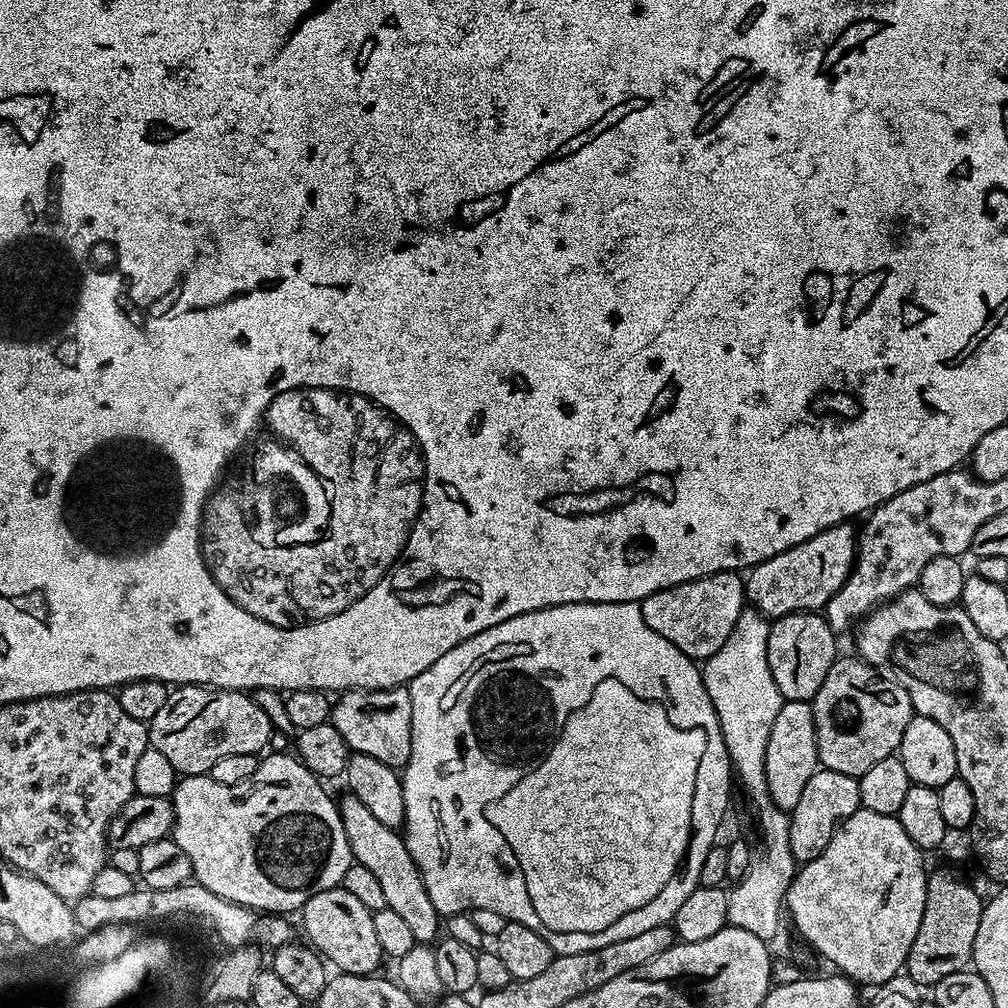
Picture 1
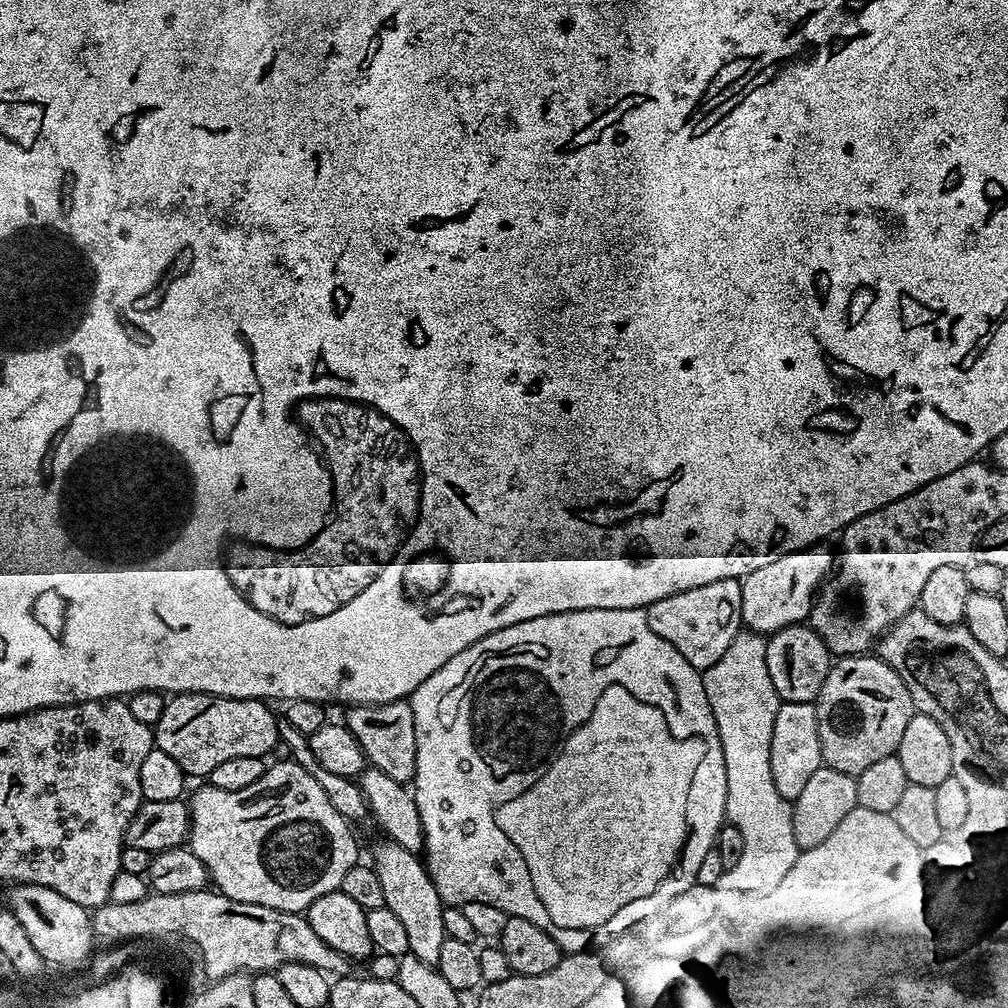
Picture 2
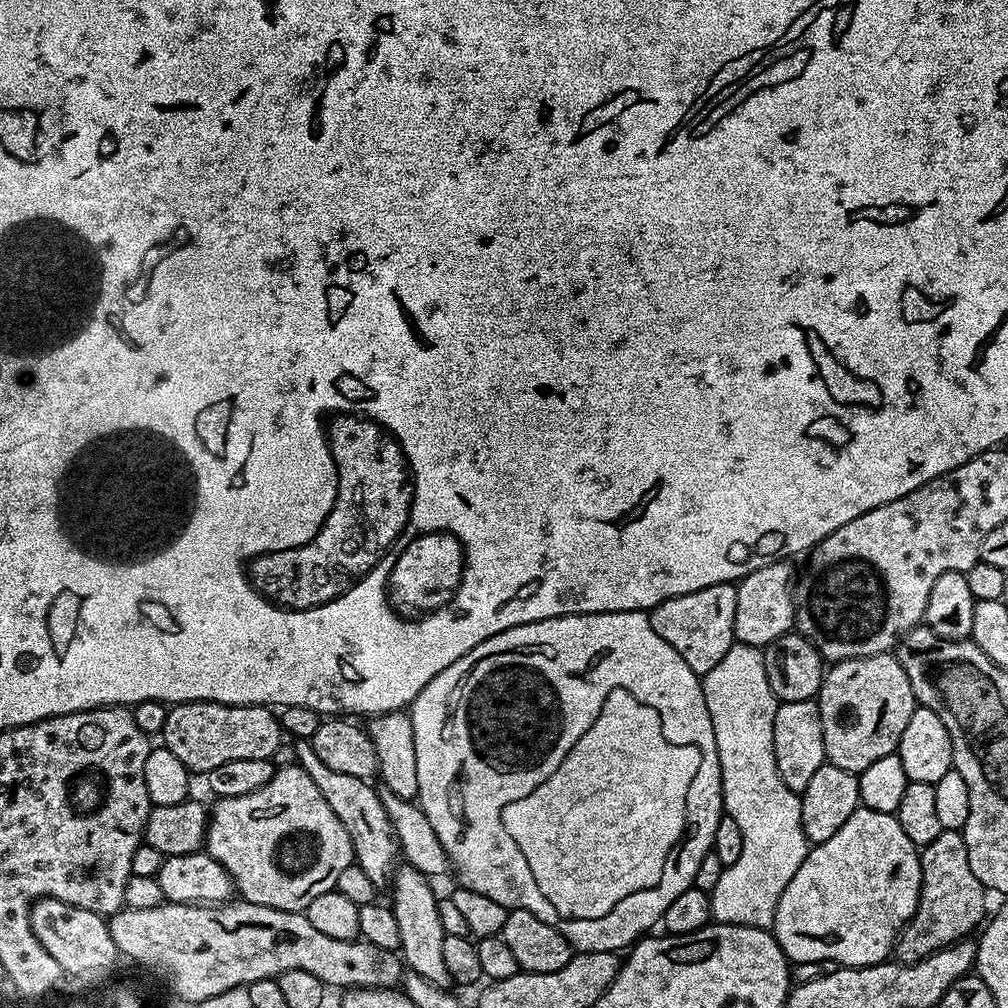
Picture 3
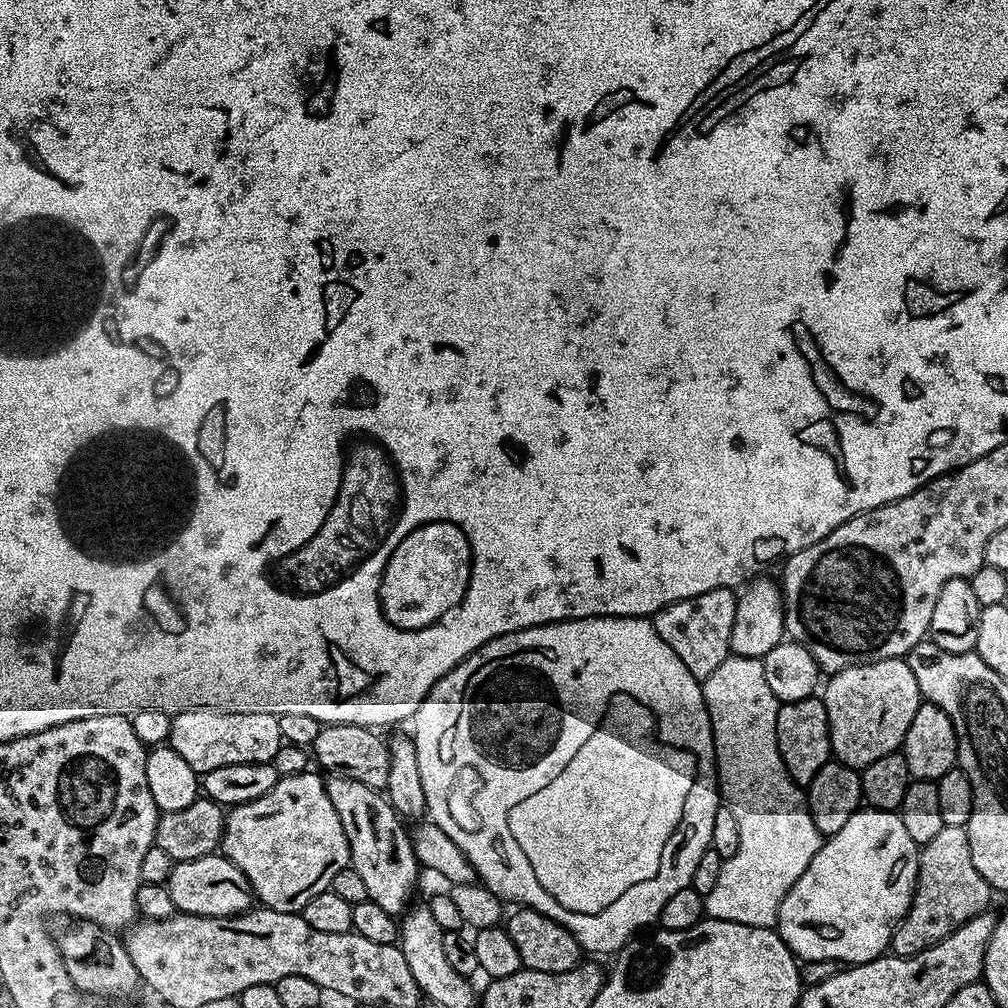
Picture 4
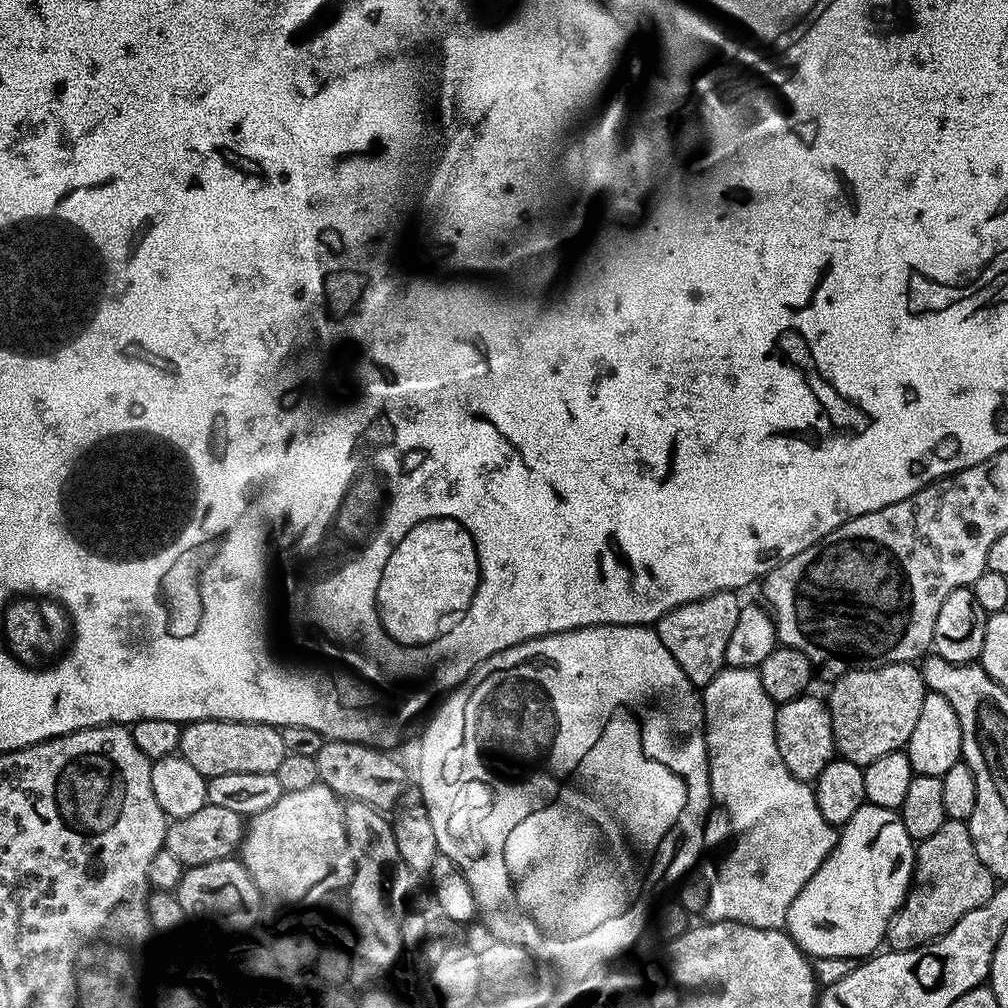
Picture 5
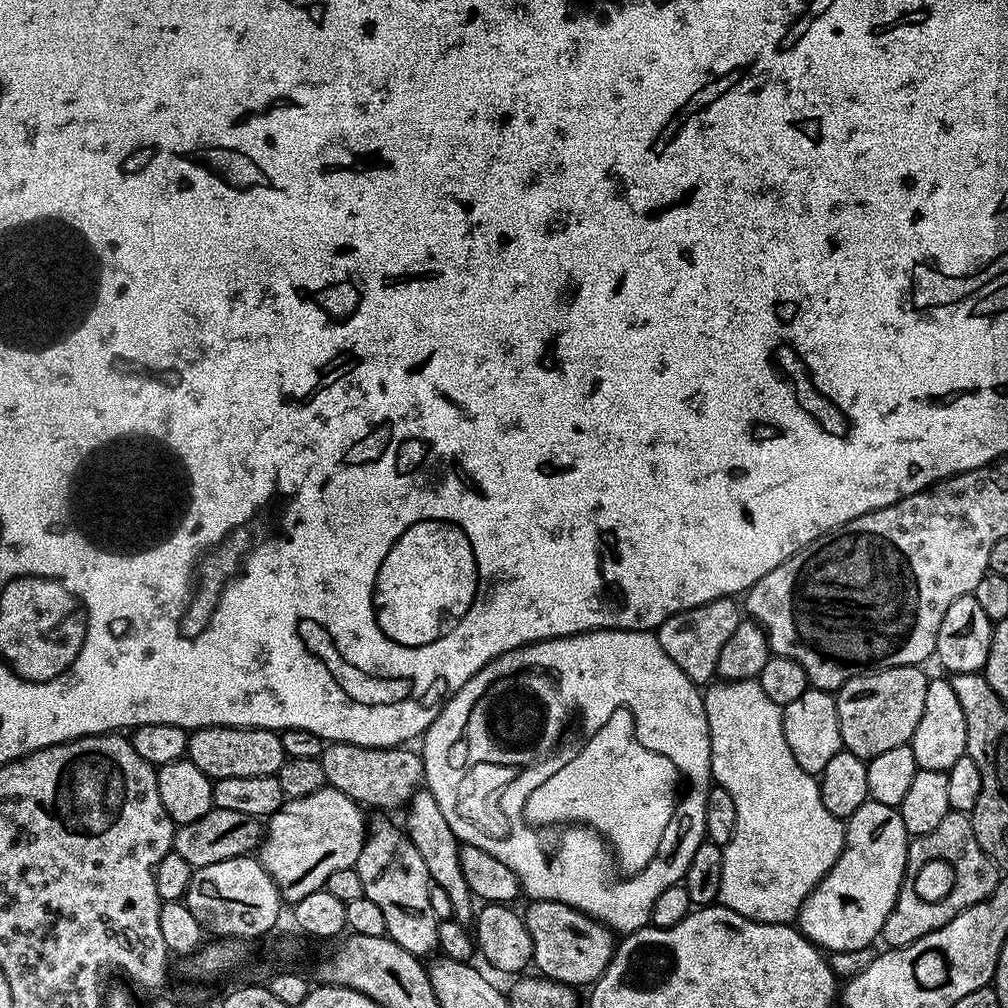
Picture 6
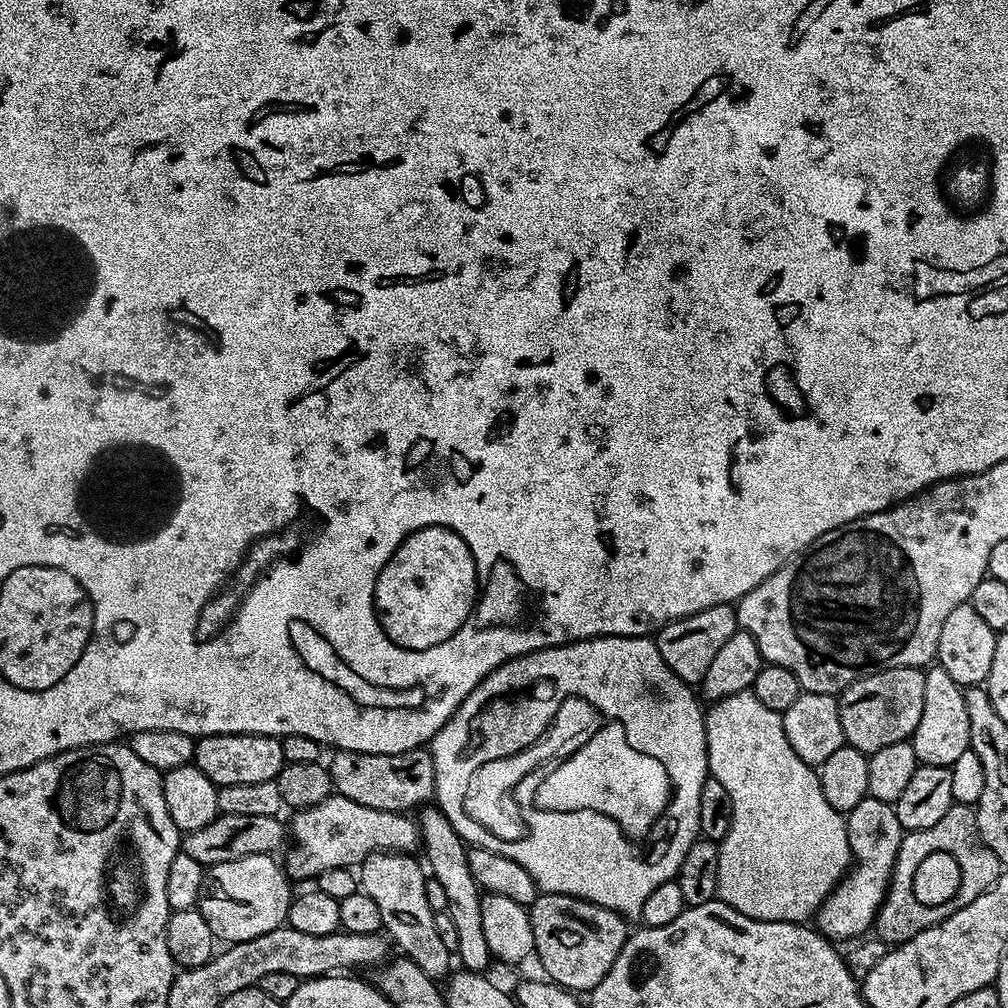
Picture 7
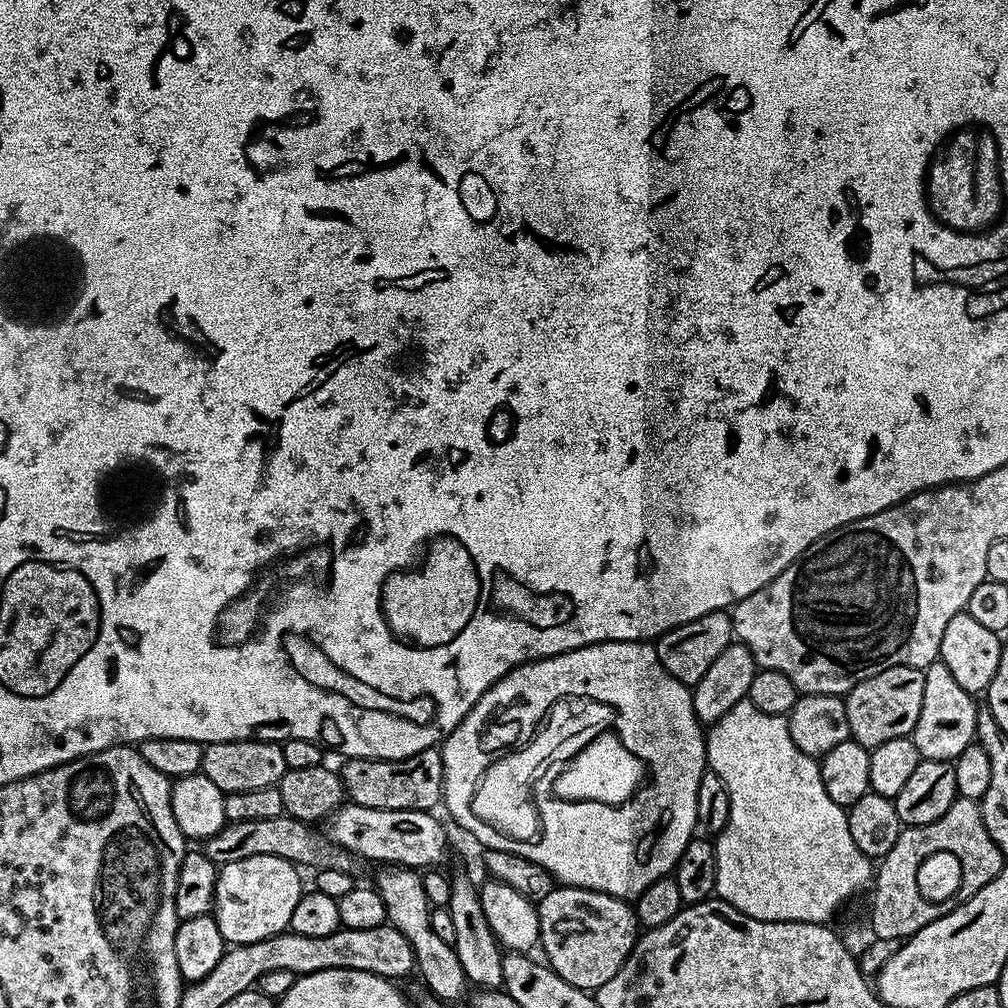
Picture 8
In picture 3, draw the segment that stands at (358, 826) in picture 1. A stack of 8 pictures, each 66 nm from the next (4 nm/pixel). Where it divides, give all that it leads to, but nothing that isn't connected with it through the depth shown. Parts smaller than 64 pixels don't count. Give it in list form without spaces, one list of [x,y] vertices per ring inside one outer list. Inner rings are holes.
[[[401,863],[394,873],[394,885],[396,889],[392,892],[390,907],[394,918],[398,918],[398,930],[402,933],[402,942],[398,949],[403,963],[411,971],[417,972],[422,978],[428,979],[430,983],[441,986],[449,983],[446,961],[442,958],[442,942],[444,931],[442,922],[438,918],[438,906],[440,900],[432,889],[433,881],[423,876],[414,866]]]

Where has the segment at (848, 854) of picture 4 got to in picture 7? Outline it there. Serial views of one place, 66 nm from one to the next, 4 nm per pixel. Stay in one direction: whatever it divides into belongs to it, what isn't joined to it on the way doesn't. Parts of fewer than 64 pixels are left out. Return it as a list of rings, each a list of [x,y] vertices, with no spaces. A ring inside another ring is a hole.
[[[865,798],[854,806],[852,812],[847,813],[846,819],[854,863],[849,867],[848,875],[822,902],[814,917],[815,927],[833,942],[855,941],[873,927],[876,911],[888,893],[892,867],[898,858],[898,846],[905,834],[904,827],[898,822],[895,807],[881,800]]]

